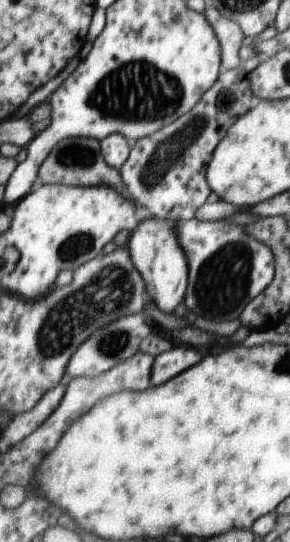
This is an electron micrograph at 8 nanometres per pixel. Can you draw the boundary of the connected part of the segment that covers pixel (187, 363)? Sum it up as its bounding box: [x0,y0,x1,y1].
[152,344,204,385]

